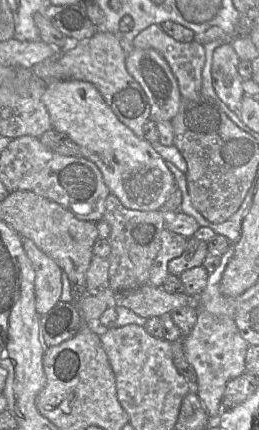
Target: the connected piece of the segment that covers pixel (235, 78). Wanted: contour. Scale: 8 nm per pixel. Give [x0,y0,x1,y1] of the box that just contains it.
[212,43,243,113]

